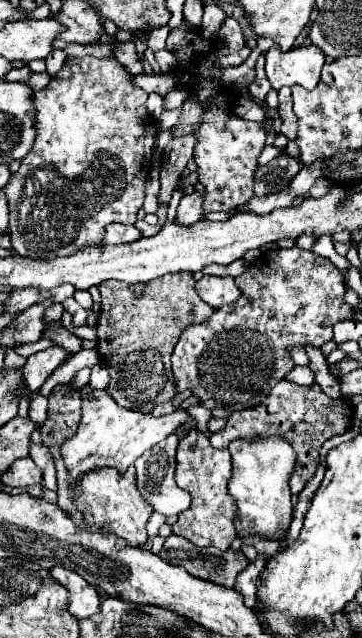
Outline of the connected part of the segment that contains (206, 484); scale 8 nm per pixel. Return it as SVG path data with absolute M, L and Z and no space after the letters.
M192 428L178 444L178 454L176 454L176 484L184 490L190 492L192 496L192 504L188 510L178 514L178 522L174 524L174 534L182 536L186 540L190 540L196 546L214 546L218 550L228 550L232 540L236 538L236 530L234 530L234 516L236 516L236 506L232 506L232 496L228 494L228 480L232 474L232 460L230 460L230 452L228 450L216 450L210 444L210 438Z

